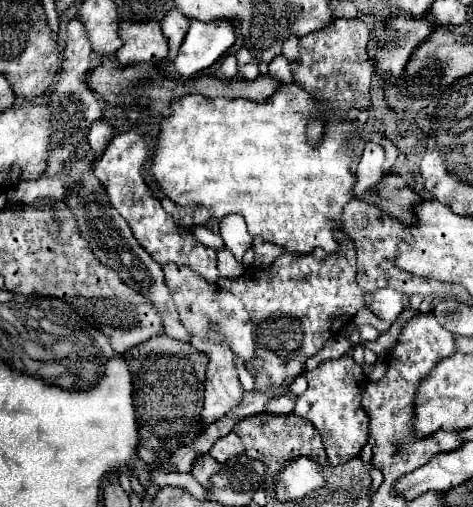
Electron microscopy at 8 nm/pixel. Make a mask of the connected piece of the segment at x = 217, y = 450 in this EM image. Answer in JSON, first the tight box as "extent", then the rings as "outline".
{"extent":[210,432,244,464],"outline":[[[230,432],[224,438],[218,438],[216,444],[210,448],[210,456],[220,464],[224,464],[228,458],[238,454],[244,454],[244,446],[240,444],[240,438],[234,432]]]}

